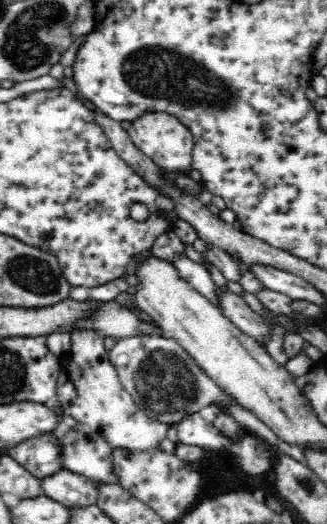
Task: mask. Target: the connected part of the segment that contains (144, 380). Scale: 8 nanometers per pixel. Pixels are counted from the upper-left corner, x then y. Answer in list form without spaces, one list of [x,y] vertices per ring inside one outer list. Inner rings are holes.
[[[161,335],[130,336],[115,340],[108,351],[109,360],[115,367],[125,390],[132,396],[136,405],[149,418],[165,424],[181,422],[185,416],[195,414],[207,406],[225,409],[237,422],[237,427],[245,431],[255,431],[269,444],[293,459],[306,465],[303,448],[281,442],[277,435],[262,421],[241,405],[229,403],[225,391],[211,380],[210,376],[191,358],[191,355],[173,338]]]

